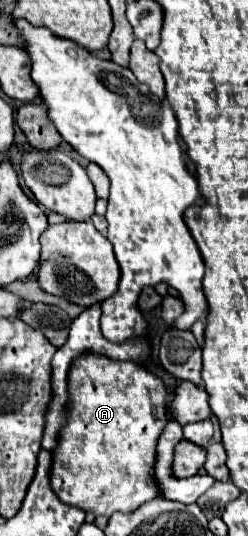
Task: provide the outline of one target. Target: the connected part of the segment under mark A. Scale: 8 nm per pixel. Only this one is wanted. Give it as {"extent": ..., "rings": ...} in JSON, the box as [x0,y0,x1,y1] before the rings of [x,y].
{"extent":[50,352,168,516],"rings":[[[84,352],[78,358],[74,358],[74,362],[70,364],[68,370],[68,414],[66,414],[66,424],[62,426],[60,434],[58,434],[58,442],[56,448],[52,450],[52,472],[50,472],[50,484],[52,490],[56,492],[56,496],[70,506],[76,506],[84,512],[92,512],[94,516],[112,516],[114,512],[134,512],[136,508],[140,508],[140,504],[146,504],[148,500],[154,500],[160,496],[160,488],[156,484],[156,476],[152,476],[152,466],[156,464],[156,446],[158,446],[158,438],[164,430],[164,426],[168,424],[168,414],[166,414],[166,396],[168,390],[164,386],[164,382],[154,376],[150,370],[146,370],[140,364],[132,364],[130,360],[110,360],[108,356],[100,356],[94,352]]]}

